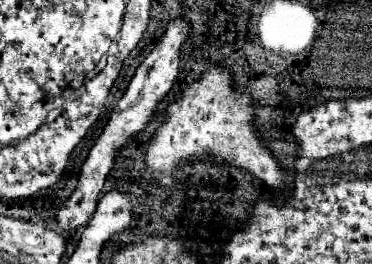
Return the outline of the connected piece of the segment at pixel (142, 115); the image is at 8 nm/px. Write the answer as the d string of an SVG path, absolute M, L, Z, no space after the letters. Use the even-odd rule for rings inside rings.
M175 18L169 22L167 26L167 32L165 36L161 38L161 42L153 48L153 52L141 62L141 66L137 68L135 76L131 78L123 98L117 102L115 110L111 112L111 118L103 130L103 134L97 138L95 146L91 148L87 160L83 162L81 166L81 172L79 172L79 180L77 180L77 188L75 192L71 194L71 198L67 198L59 212L57 212L57 224L61 230L65 232L73 232L75 228L87 224L95 212L95 206L97 206L97 200L99 200L99 192L103 190L103 184L105 184L105 178L109 176L111 168L113 168L113 160L115 160L115 152L119 148L123 148L125 144L129 144L137 132L141 132L147 122L151 120L155 108L157 108L157 102L171 90L177 74L179 74L179 48L185 40L185 36L189 34L189 22L185 18Z

